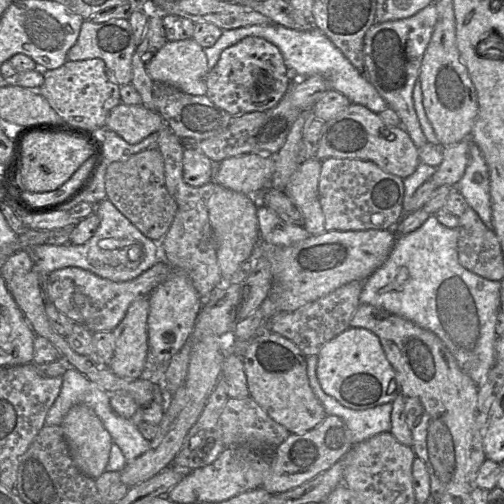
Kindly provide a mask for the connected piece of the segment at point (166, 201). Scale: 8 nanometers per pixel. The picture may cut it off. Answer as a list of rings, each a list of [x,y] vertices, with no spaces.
[[[157,148],[146,149],[125,161],[107,165],[105,193],[109,200],[145,237],[160,243],[167,233],[177,206],[165,186],[164,162]]]

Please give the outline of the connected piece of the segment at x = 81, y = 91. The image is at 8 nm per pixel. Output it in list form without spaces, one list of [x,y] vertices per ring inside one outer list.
[[[101,59],[67,60],[59,68],[42,73],[44,83],[38,89],[38,93],[47,100],[63,121],[71,125],[101,131],[110,111],[121,103],[121,86],[112,79]]]

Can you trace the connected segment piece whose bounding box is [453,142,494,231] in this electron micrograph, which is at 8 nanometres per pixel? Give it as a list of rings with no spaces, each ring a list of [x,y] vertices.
[[[474,142],[470,143],[470,160],[465,173],[453,188],[463,195],[468,206],[493,231],[489,169],[480,148]]]

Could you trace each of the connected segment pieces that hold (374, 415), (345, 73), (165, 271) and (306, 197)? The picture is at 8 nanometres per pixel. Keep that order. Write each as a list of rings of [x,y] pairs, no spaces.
[[[317,355],[305,356],[305,361],[308,382],[314,395],[323,406],[326,415],[336,415],[344,421],[351,432],[353,444],[391,430],[392,403],[364,410],[345,407],[322,390],[316,376]]]
[[[268,24],[223,30],[222,35],[212,47],[204,48],[209,70],[215,67],[223,50],[249,36],[260,37],[274,44],[282,53],[284,62],[293,77],[300,79],[313,75],[324,76],[329,80],[332,90],[343,94],[352,104],[362,105],[378,115],[381,113],[379,112],[381,107],[375,99],[381,96],[363,71],[357,70],[332,41],[315,27],[309,31],[298,31]]]
[[[160,259],[133,280],[113,282],[78,267],[66,267],[45,276],[44,295],[60,313],[72,322],[84,325],[92,333],[113,331],[124,318],[129,306],[136,300],[148,297],[168,277],[170,271],[170,265]]]
[[[304,160],[291,177],[285,193],[300,210],[303,227],[310,234],[325,232],[325,218],[319,201],[319,178],[322,160]]]

